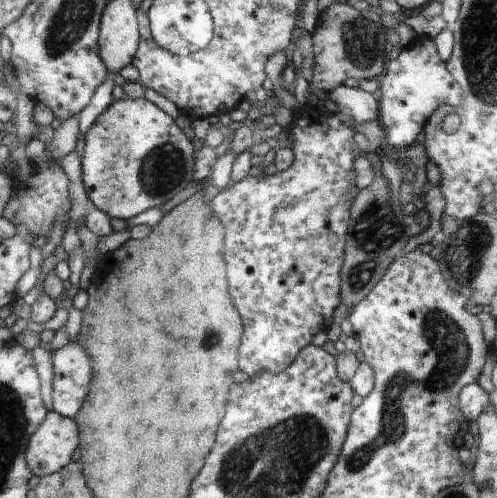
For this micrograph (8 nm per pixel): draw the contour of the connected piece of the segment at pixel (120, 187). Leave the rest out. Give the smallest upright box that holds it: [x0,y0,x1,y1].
[82,98,198,221]

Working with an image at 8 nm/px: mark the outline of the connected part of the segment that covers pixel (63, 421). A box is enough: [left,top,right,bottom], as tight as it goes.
[28,411,82,477]

